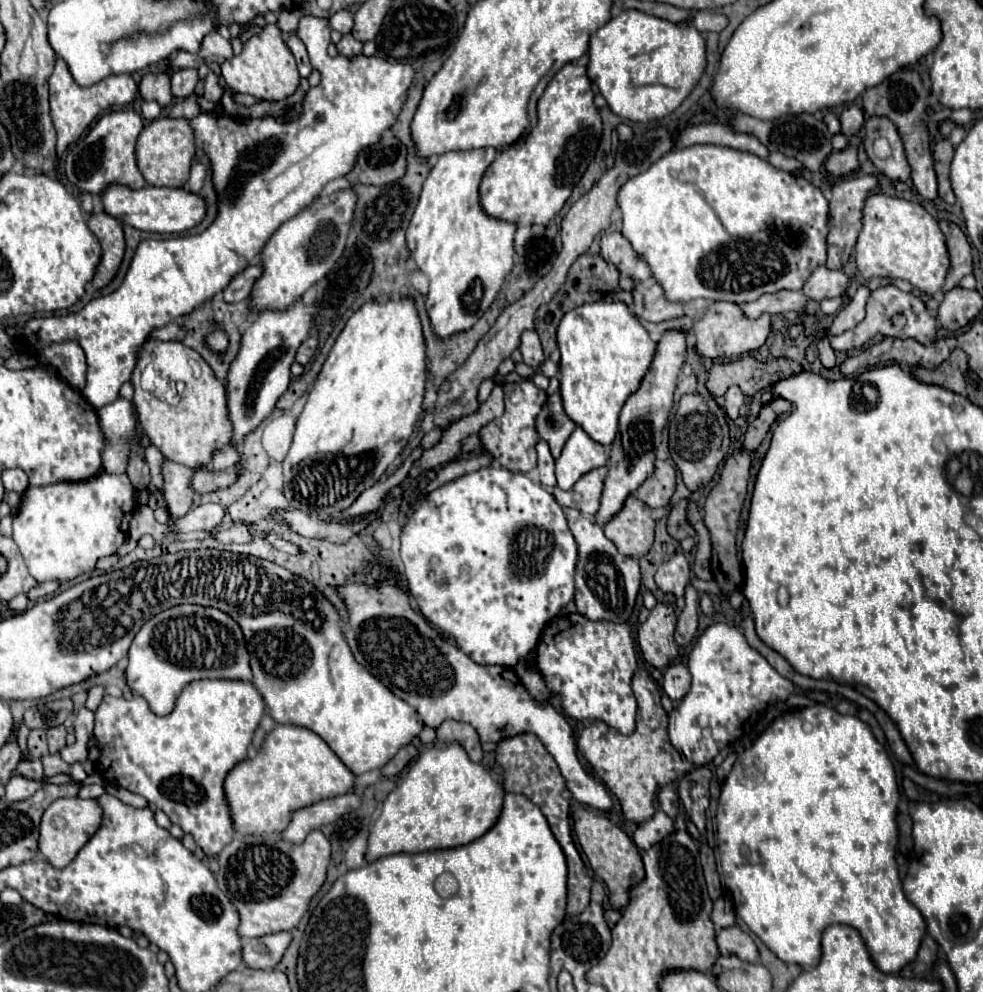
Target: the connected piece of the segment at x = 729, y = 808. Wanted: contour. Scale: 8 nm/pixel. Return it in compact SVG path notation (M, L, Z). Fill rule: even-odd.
M826 705L806 707L806 709L800 709L800 711L794 711L794 713L788 713L780 719L776 719L756 739L756 743L750 749L746 749L742 755L738 755L730 775L724 781L724 787L722 787L720 799L718 799L716 847L714 847L716 869L718 869L722 885L726 885L728 891L732 893L736 913L776 957L780 957L786 963L802 965L806 969L814 967L820 961L820 935L828 925L834 925L834 923L850 925L862 933L862 939L866 943L866 949L868 949L872 961L882 973L898 973L908 961L912 961L916 957L920 939L926 933L926 923L924 923L920 911L906 899L906 895L902 891L902 881L898 877L898 867L896 867L896 859L894 859L896 839L898 839L898 825L896 825L898 799L900 799L900 793L898 793L894 767L888 759L886 749L874 739L870 727L864 721L860 721L858 717L840 715L838 711L834 711Z

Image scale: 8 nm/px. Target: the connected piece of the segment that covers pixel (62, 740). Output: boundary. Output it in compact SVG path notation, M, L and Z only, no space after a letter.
M60 725L60 727L50 727L50 729L46 731L46 735L48 735L48 745L50 745L50 753L52 753L52 755L58 753L58 751L66 745L66 729L64 729L64 725Z

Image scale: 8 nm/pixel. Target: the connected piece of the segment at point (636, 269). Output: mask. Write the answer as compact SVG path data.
M618 231L602 235L600 255L604 257L604 261L614 263L622 275L632 277L632 281L636 281L636 283L646 281L650 277L648 265L636 257L630 243Z

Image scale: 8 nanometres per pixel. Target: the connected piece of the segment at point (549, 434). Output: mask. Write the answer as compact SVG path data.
M560 393L548 395L544 407L540 409L540 413L536 417L536 433L538 433L538 439L542 439L550 445L554 459L560 457L560 451L562 451L566 439L570 437L570 433L574 431L574 427L576 427L574 421L562 409Z

